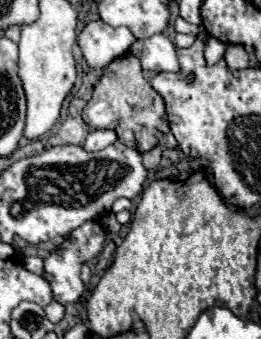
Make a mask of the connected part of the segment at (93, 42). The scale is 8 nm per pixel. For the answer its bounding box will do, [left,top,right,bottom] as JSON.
[77,20,135,70]

